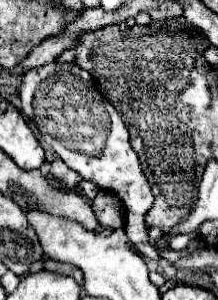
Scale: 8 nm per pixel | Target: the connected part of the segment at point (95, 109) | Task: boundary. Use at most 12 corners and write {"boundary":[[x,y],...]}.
{"boundary":[[27,70],[21,112],[69,168],[149,242],[147,176],[87,70]]}

